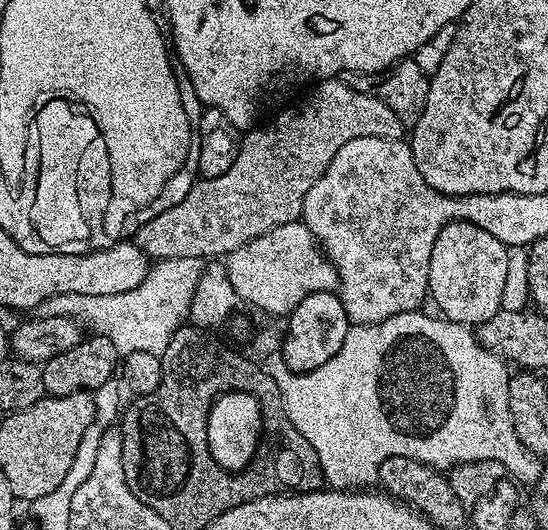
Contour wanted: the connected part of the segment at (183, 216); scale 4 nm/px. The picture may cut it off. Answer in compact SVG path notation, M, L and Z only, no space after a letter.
M331 77L319 82L310 99L304 100L299 107L288 108L275 123L247 130L241 136L238 156L232 169L215 179L199 178L188 197L180 201L180 205L172 205L172 209L145 220L136 232L136 246L154 261L178 257L196 257L210 261L215 257L225 257L256 237L285 223L295 222L303 214L310 190L328 169L331 161L340 154L342 147L348 145L348 141L369 135L381 139L403 138L402 118L392 113L392 109L388 109L388 105L384 105L377 94L357 91L340 80L341 78Z

